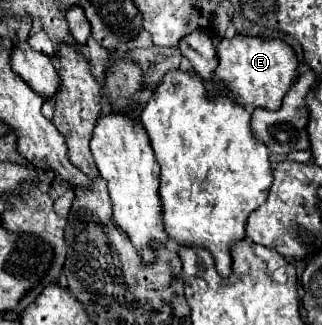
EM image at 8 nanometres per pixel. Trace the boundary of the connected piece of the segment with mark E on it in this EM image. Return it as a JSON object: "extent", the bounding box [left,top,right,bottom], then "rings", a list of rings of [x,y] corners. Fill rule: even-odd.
{"extent":[214,36,296,110],"rings":[[[242,36],[222,38],[218,44],[218,68],[214,78],[228,84],[226,90],[216,90],[230,96],[244,108],[266,108],[278,110],[282,106],[282,98],[296,82],[296,52],[280,38],[262,38],[262,36]]]}

